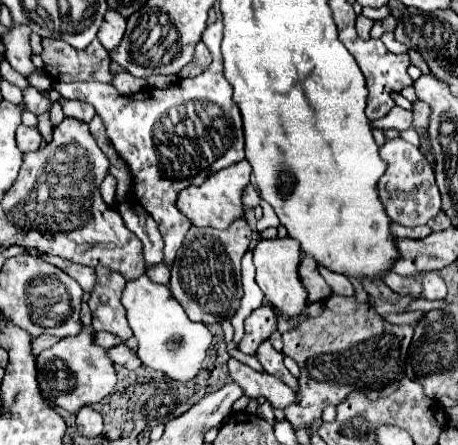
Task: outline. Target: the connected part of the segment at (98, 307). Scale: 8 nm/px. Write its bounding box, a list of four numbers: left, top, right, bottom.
[89,269,133,343]

